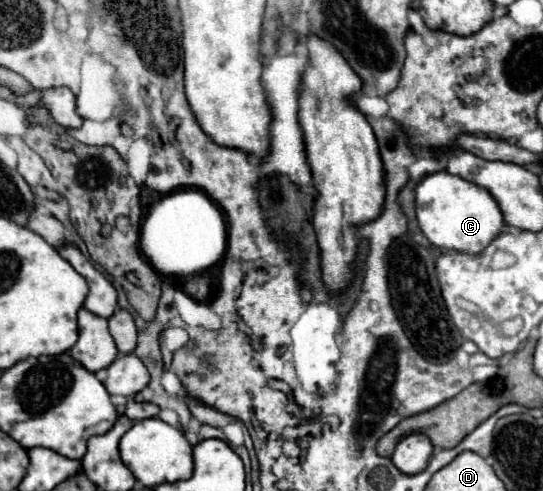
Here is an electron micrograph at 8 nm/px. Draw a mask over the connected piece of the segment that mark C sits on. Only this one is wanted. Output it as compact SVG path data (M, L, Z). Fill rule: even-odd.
M446 171L426 175L416 187L416 219L422 233L434 247L454 249L468 255L482 253L504 227L502 211L486 189Z

